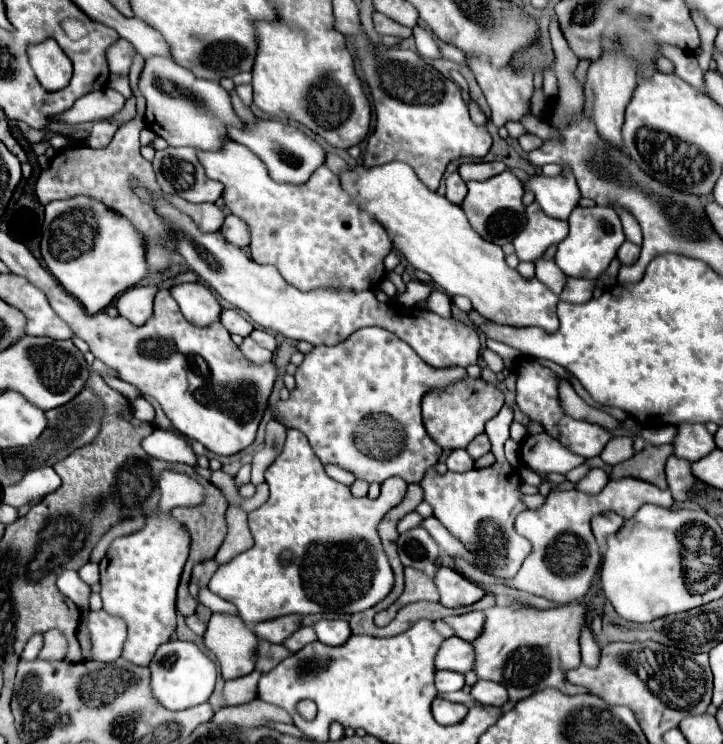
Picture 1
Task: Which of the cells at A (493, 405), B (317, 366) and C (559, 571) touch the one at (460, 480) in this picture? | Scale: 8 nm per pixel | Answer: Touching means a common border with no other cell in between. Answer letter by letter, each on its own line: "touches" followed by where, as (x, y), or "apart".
A: touches (492, 417)
B: touches (425, 472)
C: touches (523, 537)

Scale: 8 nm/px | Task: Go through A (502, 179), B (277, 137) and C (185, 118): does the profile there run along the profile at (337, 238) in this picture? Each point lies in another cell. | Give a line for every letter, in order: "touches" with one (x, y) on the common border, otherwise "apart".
A: apart
B: touches (266, 166)
C: touches (212, 150)

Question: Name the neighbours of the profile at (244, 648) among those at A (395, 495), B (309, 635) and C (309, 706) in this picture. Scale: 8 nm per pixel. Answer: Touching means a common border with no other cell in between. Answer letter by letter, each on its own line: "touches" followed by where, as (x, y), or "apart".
A: touches (243, 620)
B: apart
C: apart

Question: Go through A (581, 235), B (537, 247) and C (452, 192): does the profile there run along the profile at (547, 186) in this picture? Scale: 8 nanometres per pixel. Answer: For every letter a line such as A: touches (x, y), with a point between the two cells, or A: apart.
A: touches (572, 211)
B: touches (546, 213)
C: apart

